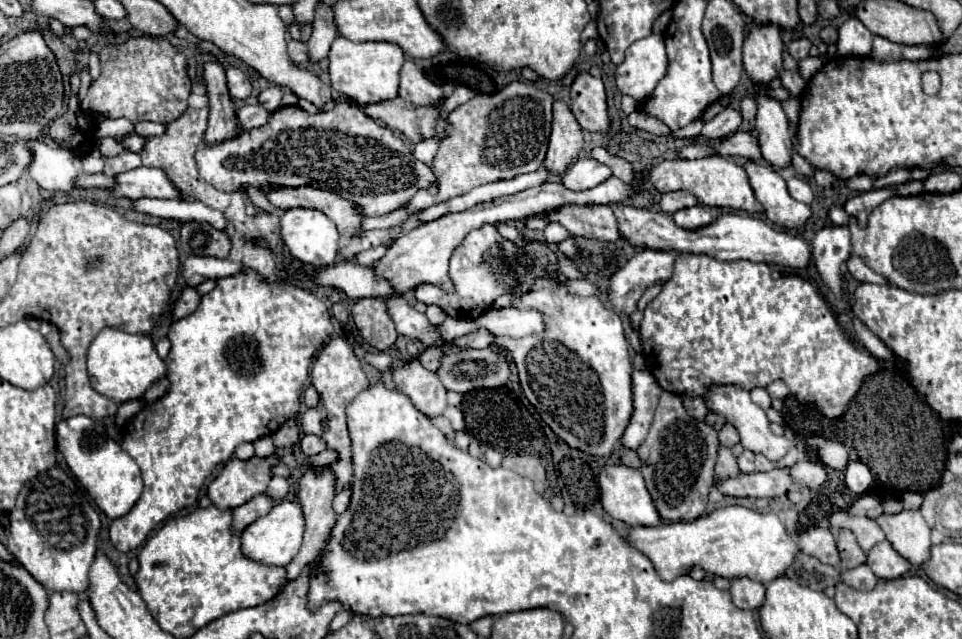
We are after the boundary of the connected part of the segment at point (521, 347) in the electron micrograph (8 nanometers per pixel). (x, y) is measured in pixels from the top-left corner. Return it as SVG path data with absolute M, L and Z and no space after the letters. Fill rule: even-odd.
M545 271L543 277L537 277L529 291L511 299L511 307L515 309L535 309L543 315L545 331L525 337L495 337L493 347L503 351L517 365L519 381L525 391L529 403L539 411L541 419L559 435L569 447L581 449L585 453L607 457L615 449L615 443L621 439L631 411L631 359L629 359L629 343L621 331L621 317L607 309L599 297L579 297L567 289L567 281L561 281L559 271Z

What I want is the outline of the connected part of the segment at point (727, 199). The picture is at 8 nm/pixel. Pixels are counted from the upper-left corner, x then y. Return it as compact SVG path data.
M705 157L697 161L685 161L685 159L673 159L673 161L663 161L653 167L649 181L659 193L667 191L689 191L693 193L701 205L709 207L731 207L731 209L741 209L747 213L759 213L763 211L763 205L755 199L753 189L749 185L745 169L735 163L733 159L725 157Z

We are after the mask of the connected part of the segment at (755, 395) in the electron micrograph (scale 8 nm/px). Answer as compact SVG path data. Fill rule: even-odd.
M761 387L751 389L751 399L753 399L757 405L761 405L763 409L769 409L769 407L771 407L771 397L769 397L769 393L767 393L765 389L761 389Z

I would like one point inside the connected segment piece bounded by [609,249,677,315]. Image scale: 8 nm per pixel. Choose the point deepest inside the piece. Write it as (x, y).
(627, 285)

